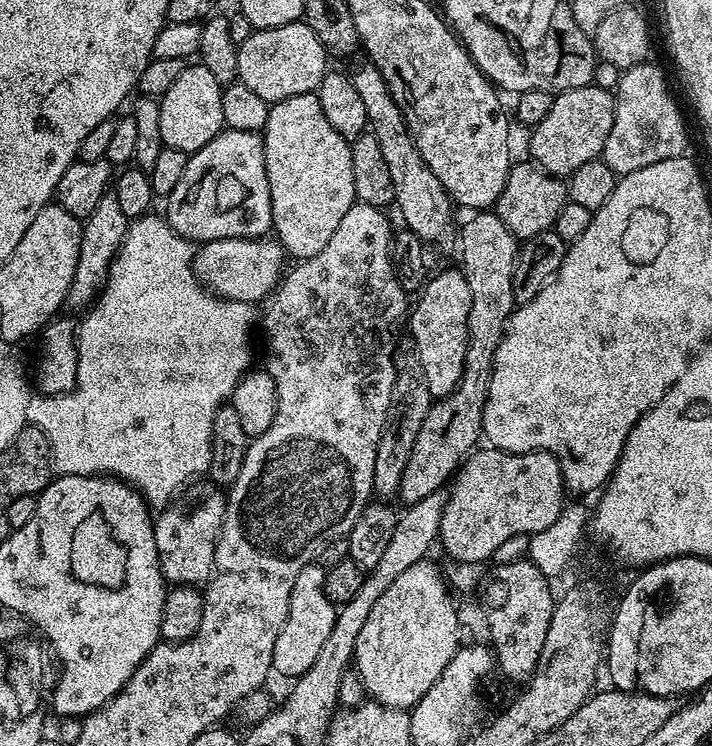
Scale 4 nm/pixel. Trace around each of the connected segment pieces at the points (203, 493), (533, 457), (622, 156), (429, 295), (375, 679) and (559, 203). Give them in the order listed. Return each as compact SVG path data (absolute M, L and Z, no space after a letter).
M193 482L184 489L179 498L173 500L167 508L155 517L152 525L154 542L158 546L160 569L169 585L191 584L193 586L204 586L211 580L212 571L214 570L216 543L220 537L220 527L224 521L224 511L227 505L225 489L211 482Z
M484 446L479 450L473 451L472 455L461 463L454 479L451 481L450 487L447 489L447 493L448 501L444 507L442 522L440 523L439 547L444 547L445 552L452 558L451 561L454 561L456 564L471 564L475 566L482 565L483 560L490 559L503 544L510 543L515 536L531 538L536 532L540 532L548 526L553 526L566 505L566 498L564 498L564 496L566 497L566 489L564 487L564 479L562 478L562 470L551 454L548 452L503 452L491 446Z
M645 62L634 66L633 68L623 69L620 73L620 81L618 86L614 90L616 97L616 109L614 110L614 126L610 126L610 138L606 138L606 146L604 147L604 154L602 159L606 162L606 166L610 166L610 170L616 172L617 177L630 174L634 170L642 170L642 166L654 166L654 162L662 162L666 158L674 158L675 156L685 155L686 149L684 148L688 144L688 128L684 125L684 116L680 113L681 105L674 98L670 98L667 94L667 82L669 77L664 74L663 70L658 65L652 64L653 62Z
M453 266L429 279L418 293L420 301L413 303L407 317L407 327L412 327L411 343L422 358L422 370L433 398L448 396L462 378L468 345L468 319L470 318L470 282L463 271Z
M427 559L420 560L390 582L386 594L374 602L374 610L370 610L370 618L366 618L358 634L354 670L364 683L365 693L388 708L411 710L422 694L438 682L462 644L460 616L445 573L428 563Z
M513 163L508 170L506 186L498 194L494 211L502 222L512 231L517 241L532 242L555 225L558 214L570 203L567 183L563 179L551 176L535 163Z

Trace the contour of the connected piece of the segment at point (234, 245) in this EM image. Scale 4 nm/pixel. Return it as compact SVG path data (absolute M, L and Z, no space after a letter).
M218 238L199 245L194 254L194 267L201 285L221 300L237 300L256 306L259 300L267 301L275 292L286 272L284 260L284 247L275 238Z

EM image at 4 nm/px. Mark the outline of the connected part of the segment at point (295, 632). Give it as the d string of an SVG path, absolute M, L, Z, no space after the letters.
M316 562L307 564L305 568L298 570L298 578L294 578L294 590L290 590L290 606L286 614L286 622L278 634L278 642L274 642L272 672L275 675L299 678L302 674L306 674L306 670L310 670L310 666L314 666L314 658L318 658L318 653L330 635L330 630L334 630L338 608L337 605L330 602L330 598L326 598L326 590L324 589L325 569L319 568L318 565L319 563Z

